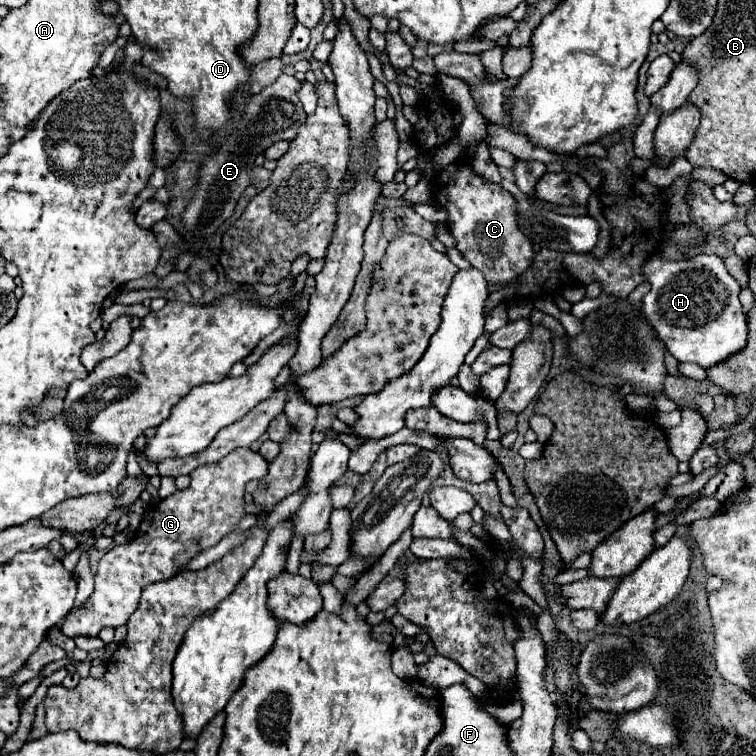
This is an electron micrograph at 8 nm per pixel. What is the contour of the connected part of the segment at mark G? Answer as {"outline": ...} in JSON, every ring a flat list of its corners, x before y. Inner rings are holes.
{"outline":[[237,447,221,461,191,471,191,485,185,491,175,491,159,505,145,511,145,521,133,541,117,545,105,553,95,573,93,595,81,609,67,615,61,631,67,637,97,637,103,627,125,625,129,615,137,609,145,585,175,577,185,569,191,555,217,545,229,531,233,531,233,527,245,517,245,483,265,477,267,467,269,463,257,451,251,451,251,447]]}

